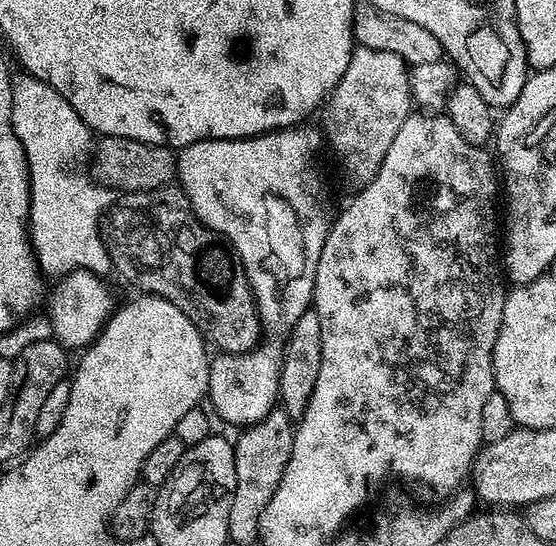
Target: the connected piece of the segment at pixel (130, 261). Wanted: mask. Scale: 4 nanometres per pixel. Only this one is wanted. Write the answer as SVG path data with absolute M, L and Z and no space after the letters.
M180 186L131 191L114 198L112 205L101 216L101 240L105 242L114 272L117 270L127 282L134 283L138 292L158 295L171 301L175 309L179 309L197 325L202 336L212 346L214 343L218 347L218 352L226 355L246 355L257 346L263 328L261 319L257 316L257 304L245 267L235 257L229 244L197 218L196 213L189 208L189 198Z

